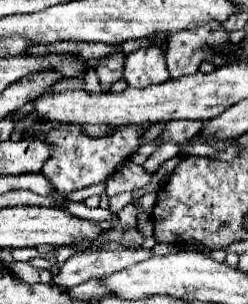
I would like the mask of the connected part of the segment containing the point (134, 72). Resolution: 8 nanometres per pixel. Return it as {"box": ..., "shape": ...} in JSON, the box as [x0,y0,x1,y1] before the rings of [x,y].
{"box":[123,47,169,87],"shape":[[[143,47],[125,57],[123,79],[129,87],[149,87],[153,83],[165,83],[169,71],[165,65],[165,53],[161,47]]]}

